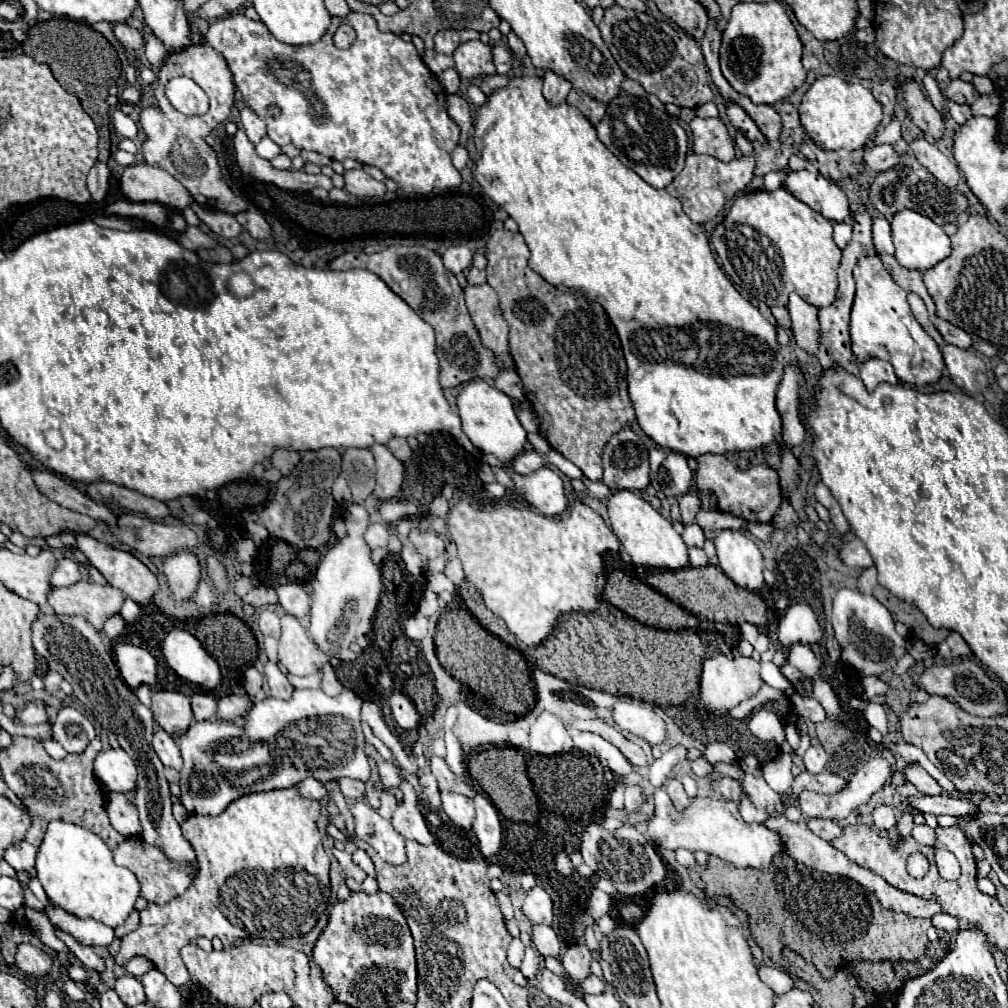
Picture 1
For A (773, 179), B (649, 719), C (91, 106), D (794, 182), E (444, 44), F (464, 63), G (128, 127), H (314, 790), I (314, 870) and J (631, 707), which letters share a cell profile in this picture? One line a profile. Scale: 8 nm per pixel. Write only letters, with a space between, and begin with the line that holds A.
A
B J
C
D
E
F
G
H
I

